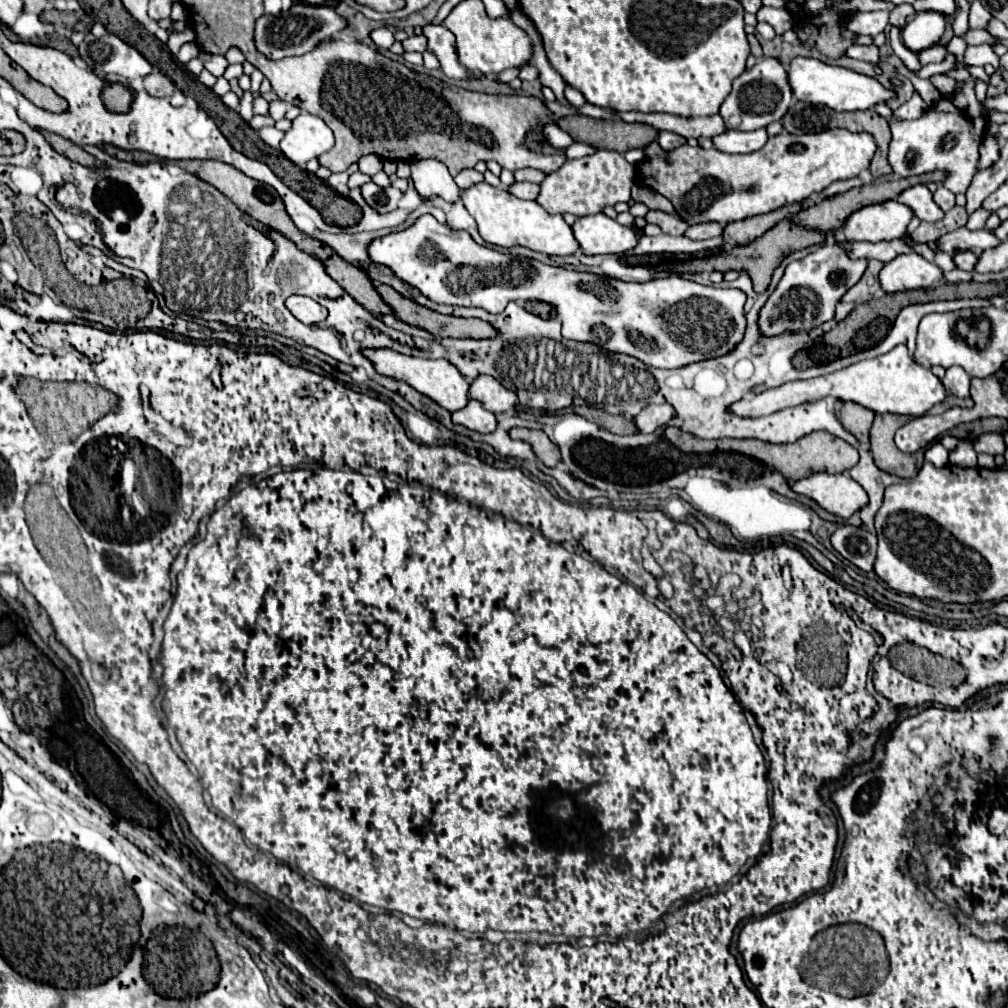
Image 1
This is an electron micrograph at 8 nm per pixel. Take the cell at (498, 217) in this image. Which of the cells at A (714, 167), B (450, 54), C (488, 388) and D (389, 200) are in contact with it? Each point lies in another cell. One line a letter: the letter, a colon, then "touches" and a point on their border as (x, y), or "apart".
A: apart
B: apart
C: apart
D: apart

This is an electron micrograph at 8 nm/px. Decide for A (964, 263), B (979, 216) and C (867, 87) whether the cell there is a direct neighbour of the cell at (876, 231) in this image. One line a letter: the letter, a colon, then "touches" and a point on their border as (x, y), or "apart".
A: apart
B: apart
C: apart

